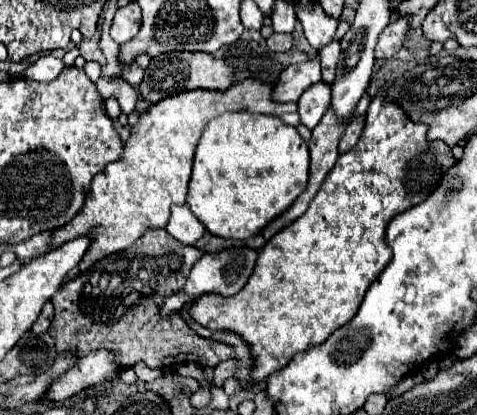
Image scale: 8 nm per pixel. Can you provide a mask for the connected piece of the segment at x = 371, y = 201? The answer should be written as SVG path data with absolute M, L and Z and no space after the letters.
M381 88L367 108L365 128L357 146L337 158L305 216L297 218L265 244L249 284L245 284L237 296L201 296L189 310L191 316L211 330L233 330L241 334L255 356L253 380L263 380L271 372L283 368L297 352L323 344L329 334L357 314L367 288L391 260L391 248L385 242L387 224L395 214L421 204L437 188L451 164L455 164L451 148L445 142L429 142L427 124L409 120L399 104L385 104L385 88Z

